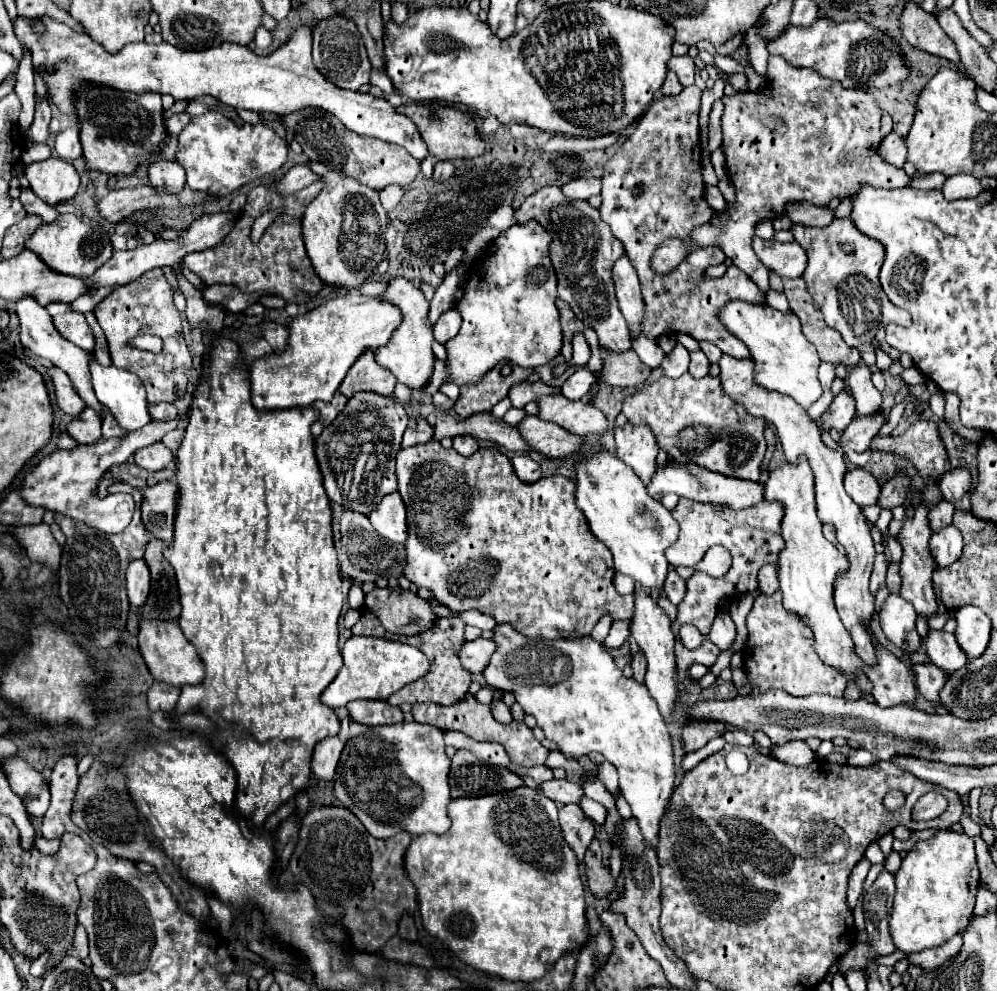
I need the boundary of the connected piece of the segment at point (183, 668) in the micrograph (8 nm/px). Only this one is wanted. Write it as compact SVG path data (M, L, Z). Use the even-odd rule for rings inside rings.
M140 614L140 634L138 634L138 650L156 680L164 680L174 686L198 684L204 678L204 664L198 660L194 646L182 634L178 622L172 620L146 620Z

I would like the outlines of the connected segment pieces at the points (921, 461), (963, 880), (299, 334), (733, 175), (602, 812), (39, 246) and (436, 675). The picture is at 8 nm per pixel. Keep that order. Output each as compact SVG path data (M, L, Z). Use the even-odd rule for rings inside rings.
M920 420L904 436L878 436L870 442L874 452L894 452L908 458L920 474L926 478L934 472L936 456L944 456L944 444L938 436L938 428L932 420Z
M940 830L928 840L918 840L902 858L896 878L896 896L890 914L890 932L904 954L942 946L972 918L980 884L974 840L952 830Z
M350 292L332 298L288 324L288 344L282 352L272 352L254 360L248 370L250 394L256 410L284 410L312 406L316 400L330 400L356 358L370 348L386 344L402 314L392 304Z
M770 56L768 60L767 80L770 85L760 92L746 92L734 94L724 98L724 116L722 116L722 152L726 156L726 170L730 182L734 184L736 198L734 204L726 208L728 220L726 224L704 224L694 228L690 240L698 246L720 246L722 252L732 260L736 268L740 268L750 280L768 290L768 270L756 258L752 248L754 226L760 220L774 220L784 214L784 206L788 202L810 202L814 206L824 206L834 198L834 148L836 160L844 160L842 168L860 168L858 174L864 174L864 168L870 168L876 182L868 186L876 188L904 188L910 184L910 176L904 170L898 170L882 160L878 154L878 146L882 142L880 132L880 116L882 110L872 100L870 94L834 94L834 80L820 76L810 68L794 68L780 56ZM788 148L788 170L784 172L784 150Z
M582 796L578 804L580 804L580 808L586 812L586 816L590 820L594 820L596 824L604 824L604 820L606 820L606 808L602 804L586 798L586 796Z
M60 214L58 220L54 220L52 224L38 226L36 232L26 240L26 250L36 252L54 272L78 278L90 278L96 268L100 268L112 256L108 234L102 228L92 226L90 222L76 218L74 214Z
M442 618L442 620L436 620L432 624L432 628L426 630L426 632L414 634L410 638L408 636L398 636L398 640L402 640L402 642L418 648L420 652L424 652L428 656L428 660L430 660L432 666L430 666L430 672L424 678L412 682L408 686L404 686L398 692L394 692L388 698L388 702L392 706L398 706L402 702L410 702L410 704L416 704L416 702L434 702L434 704L450 706L460 696L464 696L468 692L468 686L470 686L472 676L462 668L462 664L458 660L458 650L460 650L462 642L464 642L464 636L462 634L464 634L464 622L460 618Z

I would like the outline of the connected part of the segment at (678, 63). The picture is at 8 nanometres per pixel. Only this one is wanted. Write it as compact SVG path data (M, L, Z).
M672 56L668 60L668 68L676 72L684 86L694 84L694 60L690 56Z

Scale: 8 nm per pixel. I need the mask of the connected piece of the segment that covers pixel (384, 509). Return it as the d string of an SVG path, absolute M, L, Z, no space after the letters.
M398 492L384 496L382 502L370 512L370 522L374 530L384 536L386 540L404 544L406 542L406 508Z

